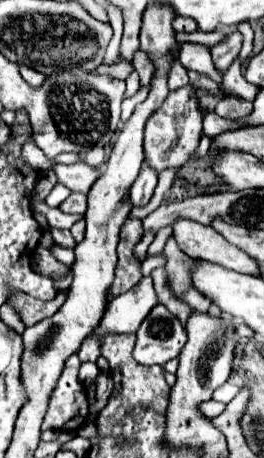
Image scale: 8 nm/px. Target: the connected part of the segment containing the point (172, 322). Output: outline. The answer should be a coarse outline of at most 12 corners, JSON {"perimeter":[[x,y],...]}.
{"perimeter":[[157,304],[137,330],[143,366],[179,356],[187,332]]}

